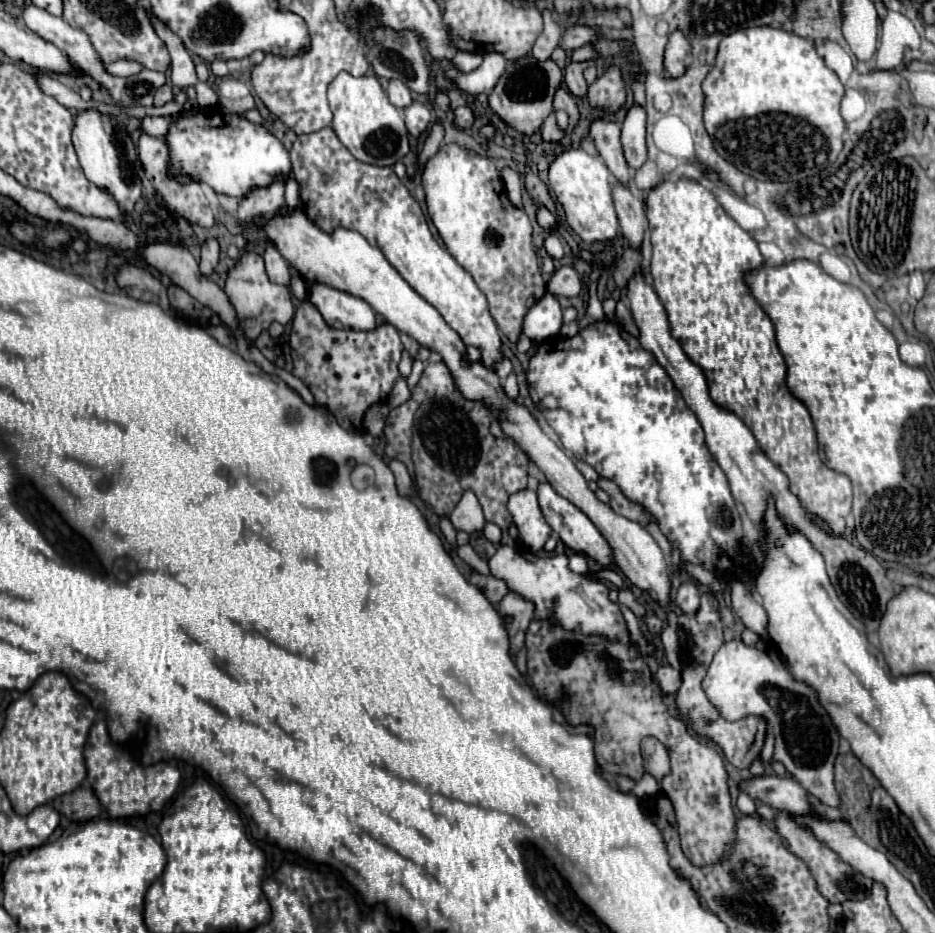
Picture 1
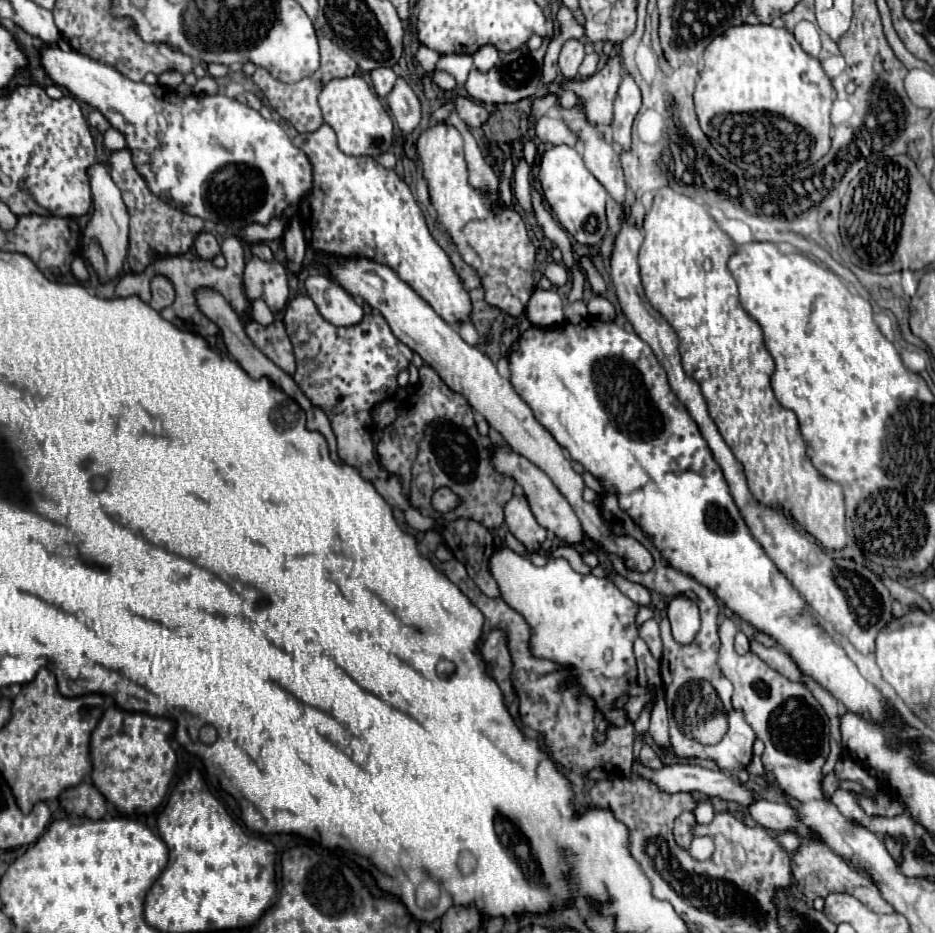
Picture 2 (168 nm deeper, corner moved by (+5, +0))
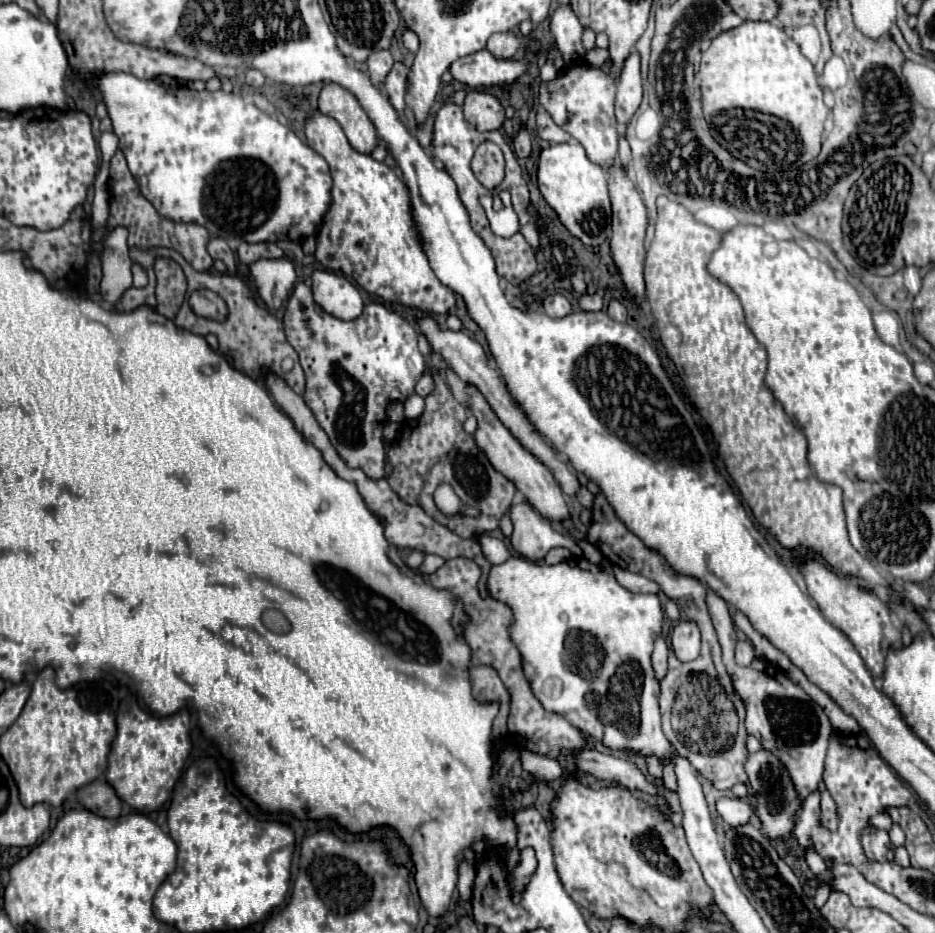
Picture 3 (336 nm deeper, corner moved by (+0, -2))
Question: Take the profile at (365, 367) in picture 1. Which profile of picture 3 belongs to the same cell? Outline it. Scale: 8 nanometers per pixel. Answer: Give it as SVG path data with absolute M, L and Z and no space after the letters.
M300 282L296 284L284 312L284 328L290 346L298 352L302 370L306 374L306 392L304 400L314 412L318 424L330 436L330 442L336 446L338 454L350 468L362 468L372 480L384 478L386 470L386 452L382 442L382 426L386 422L386 406L392 400L406 400L414 392L414 384L424 372L424 358L418 350L418 332L416 328L396 312L384 308L382 304L368 304L358 316L358 320L338 320L328 312L322 312L312 298L312 290Z

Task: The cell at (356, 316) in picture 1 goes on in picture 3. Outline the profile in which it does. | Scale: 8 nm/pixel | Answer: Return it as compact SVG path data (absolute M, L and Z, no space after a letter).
M316 270L312 274L312 292L318 306L340 320L356 320L362 314L362 296L344 276Z

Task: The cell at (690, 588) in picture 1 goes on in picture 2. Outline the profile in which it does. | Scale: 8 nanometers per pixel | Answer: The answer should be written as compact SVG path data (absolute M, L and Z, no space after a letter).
M677 596L667 606L667 614L669 614L673 638L683 646L693 642L693 638L699 630L699 610L697 610L697 606L693 602L689 602L689 598Z

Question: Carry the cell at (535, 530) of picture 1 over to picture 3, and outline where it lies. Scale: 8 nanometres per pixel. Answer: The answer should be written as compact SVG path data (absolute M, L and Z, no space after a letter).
M528 502L514 504L510 508L510 518L514 524L510 542L512 542L514 550L518 554L526 556L528 560L538 562L546 556L548 550L552 550L556 546L564 546L576 556L582 554L580 546L572 538L558 534L552 528L552 524L548 520L544 520Z

